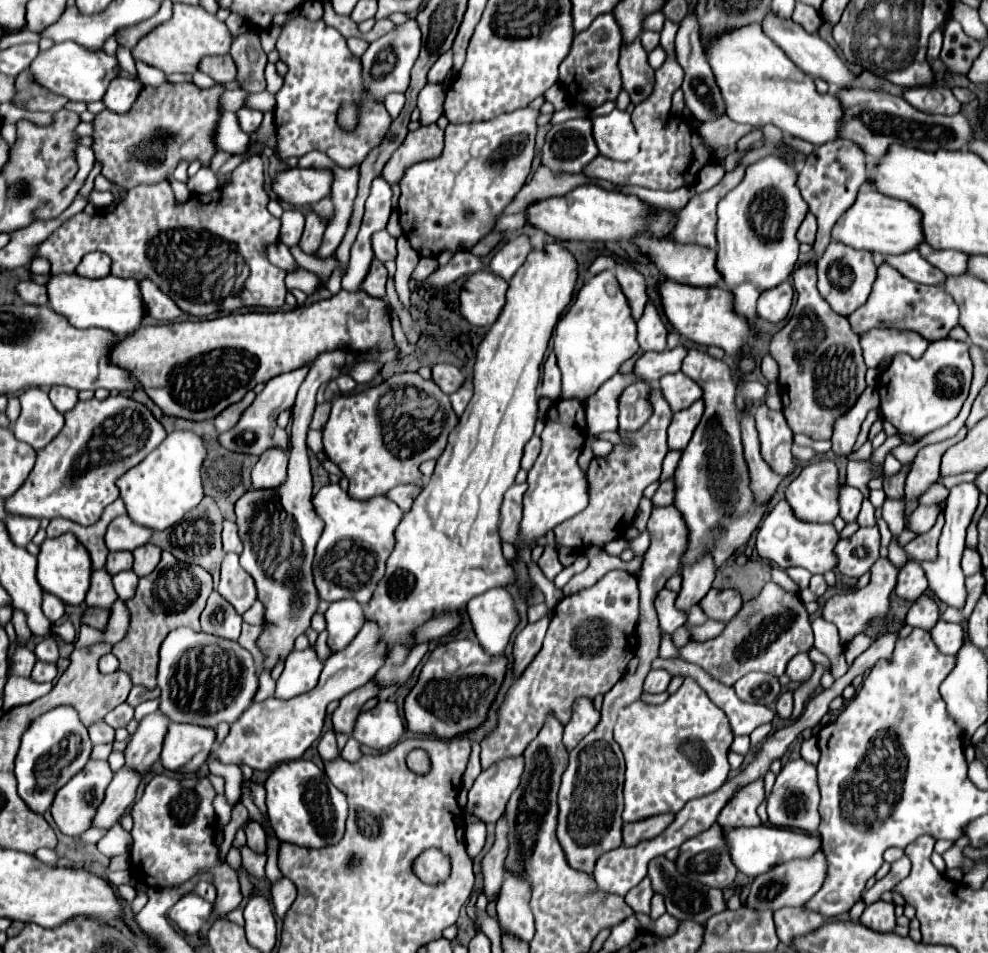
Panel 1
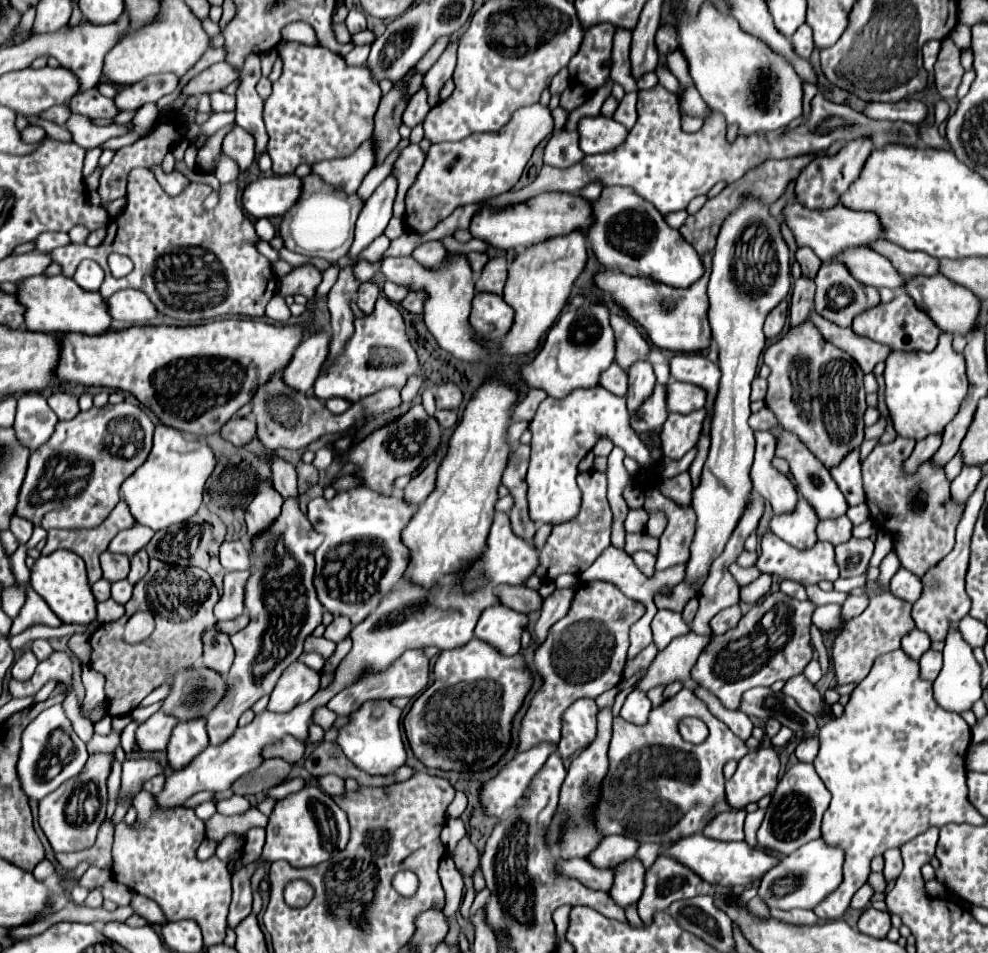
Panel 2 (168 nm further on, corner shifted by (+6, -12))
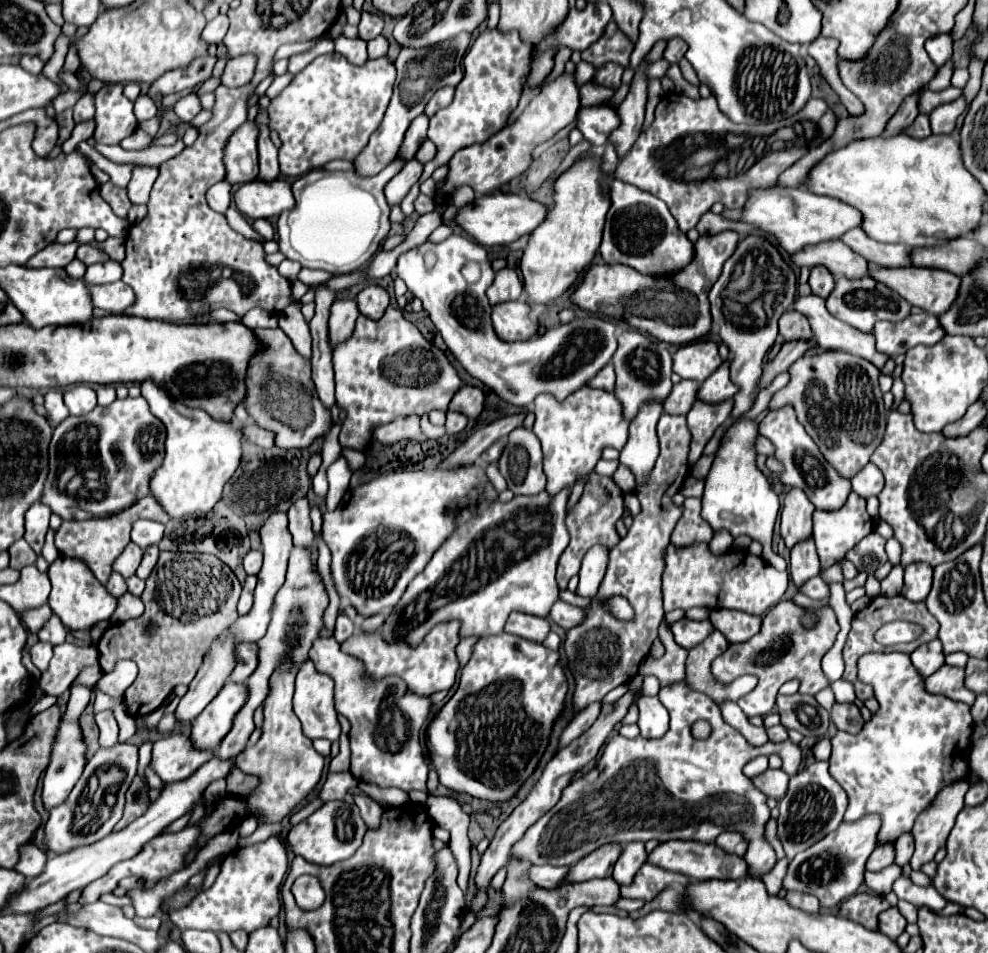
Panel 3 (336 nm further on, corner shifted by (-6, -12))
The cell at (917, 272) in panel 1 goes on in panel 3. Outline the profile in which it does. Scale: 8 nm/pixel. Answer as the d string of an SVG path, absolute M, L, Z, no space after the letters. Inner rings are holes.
M823 242L823 246L811 246L811 250L803 250L799 254L793 254L793 262L797 266L827 266L833 276L847 276L847 278L865 278L873 270L873 264L869 264L861 254L853 252L847 244L839 242Z

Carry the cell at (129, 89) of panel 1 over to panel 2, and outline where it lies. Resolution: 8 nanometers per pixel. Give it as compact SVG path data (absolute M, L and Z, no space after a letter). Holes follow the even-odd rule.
M155 74L151 78L143 78L143 82L135 82L131 86L119 88L115 96L117 108L123 110L139 110L147 102L157 102L161 96L171 94L177 88L179 78L175 74Z

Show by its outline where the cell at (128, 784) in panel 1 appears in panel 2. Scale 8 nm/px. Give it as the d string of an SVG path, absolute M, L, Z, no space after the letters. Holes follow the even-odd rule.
M135 758L127 760L123 764L123 774L121 774L121 792L123 794L137 794L143 786L145 780L151 780L155 776L163 774L163 766L155 758Z

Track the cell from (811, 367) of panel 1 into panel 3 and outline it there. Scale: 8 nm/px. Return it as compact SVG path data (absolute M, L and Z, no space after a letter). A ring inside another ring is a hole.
M825 350L817 356L801 356L791 364L789 376L789 384L773 396L769 410L793 406L797 420L805 426L827 462L843 478L853 478L883 440L887 424L887 410L879 390L879 368L859 356Z

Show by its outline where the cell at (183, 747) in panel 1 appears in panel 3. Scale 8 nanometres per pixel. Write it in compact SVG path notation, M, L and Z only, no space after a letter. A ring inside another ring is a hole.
M227 682L219 694L207 704L207 708L191 724L191 744L197 750L215 750L231 728L235 710L243 706L247 688L243 684Z

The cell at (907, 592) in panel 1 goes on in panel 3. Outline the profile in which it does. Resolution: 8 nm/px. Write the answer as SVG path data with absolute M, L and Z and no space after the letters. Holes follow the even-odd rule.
M923 562L907 566L901 594L911 602L923 602L931 590L931 576L933 576L933 568L925 566Z

